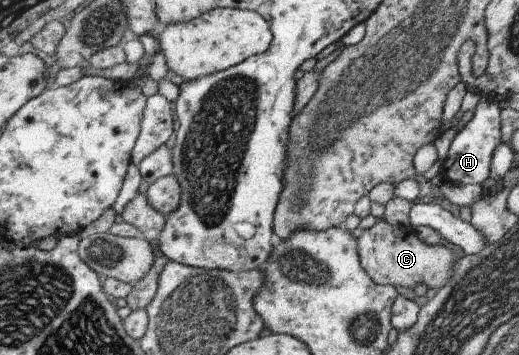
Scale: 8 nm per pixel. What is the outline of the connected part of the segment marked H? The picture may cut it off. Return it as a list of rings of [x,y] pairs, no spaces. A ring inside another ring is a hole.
[[[481,95],[473,110],[471,120],[453,136],[447,156],[443,160],[442,171],[439,174],[448,185],[480,185],[488,178],[493,150],[501,142],[500,109],[497,100]]]

